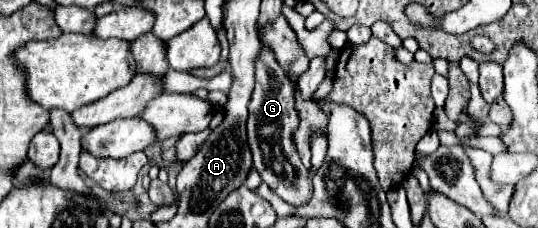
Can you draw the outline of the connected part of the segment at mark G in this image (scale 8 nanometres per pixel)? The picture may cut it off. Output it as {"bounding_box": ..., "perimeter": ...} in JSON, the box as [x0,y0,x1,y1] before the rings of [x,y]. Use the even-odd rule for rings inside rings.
{"bounding_box":[248,47,312,205],"perimeter":[[[262,47],[260,59],[256,63],[256,89],[248,109],[248,143],[252,147],[254,167],[262,181],[290,205],[308,203],[312,197],[312,179],[294,145],[294,131],[298,127],[298,115],[294,111],[294,85],[286,71],[276,63],[272,51],[266,47]]]}

